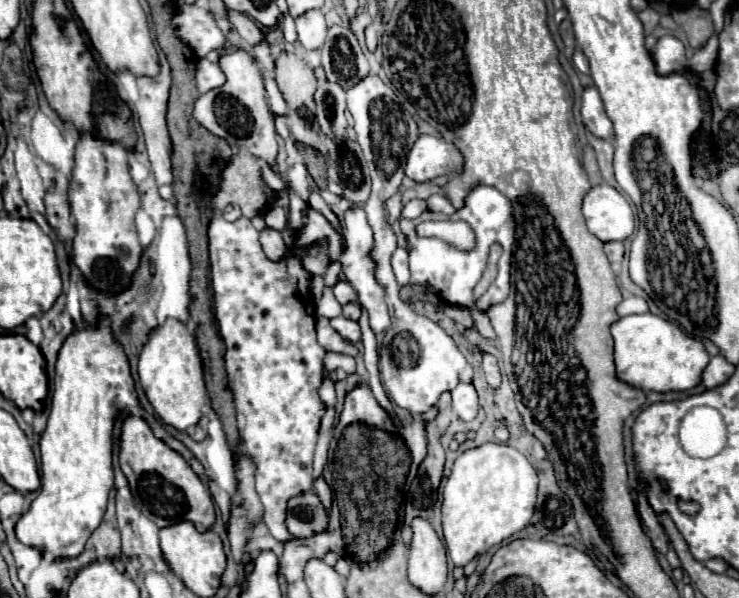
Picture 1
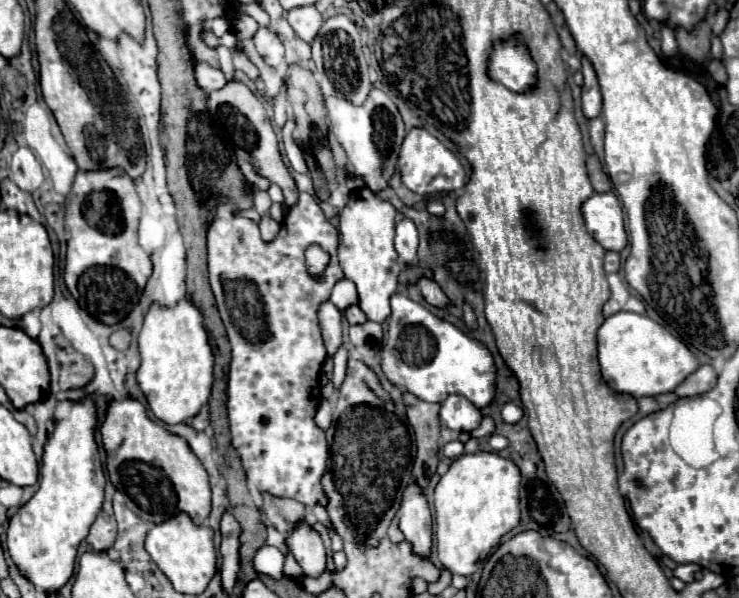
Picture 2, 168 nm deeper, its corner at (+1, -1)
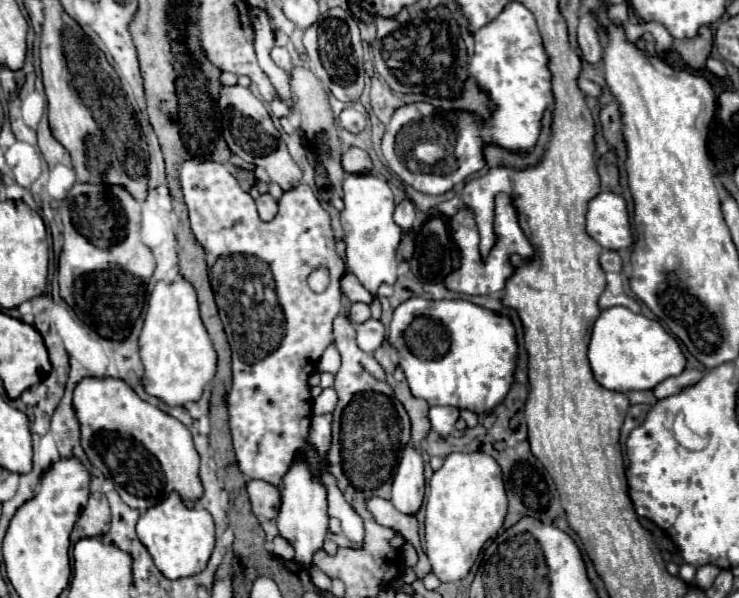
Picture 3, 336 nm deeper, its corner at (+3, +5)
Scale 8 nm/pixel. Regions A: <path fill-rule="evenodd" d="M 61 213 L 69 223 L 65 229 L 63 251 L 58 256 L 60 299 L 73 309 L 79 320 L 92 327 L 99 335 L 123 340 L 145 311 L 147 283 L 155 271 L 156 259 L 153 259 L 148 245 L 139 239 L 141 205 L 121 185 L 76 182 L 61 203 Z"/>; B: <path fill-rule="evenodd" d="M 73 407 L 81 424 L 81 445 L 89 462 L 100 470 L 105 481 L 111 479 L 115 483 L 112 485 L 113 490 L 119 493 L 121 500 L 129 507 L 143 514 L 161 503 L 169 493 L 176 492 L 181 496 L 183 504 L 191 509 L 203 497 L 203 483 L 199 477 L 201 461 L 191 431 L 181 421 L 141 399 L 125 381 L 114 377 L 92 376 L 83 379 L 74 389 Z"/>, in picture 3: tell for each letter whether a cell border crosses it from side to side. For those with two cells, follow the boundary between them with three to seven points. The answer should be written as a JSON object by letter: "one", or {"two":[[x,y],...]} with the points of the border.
{"A":"one","B":"one"}

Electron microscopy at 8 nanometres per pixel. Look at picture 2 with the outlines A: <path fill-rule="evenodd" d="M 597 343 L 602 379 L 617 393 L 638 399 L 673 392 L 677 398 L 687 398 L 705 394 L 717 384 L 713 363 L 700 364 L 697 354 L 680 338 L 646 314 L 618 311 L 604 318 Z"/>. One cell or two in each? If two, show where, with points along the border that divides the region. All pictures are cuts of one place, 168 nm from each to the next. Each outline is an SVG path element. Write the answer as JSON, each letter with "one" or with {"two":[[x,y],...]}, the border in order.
{"A":{"two":[[700,364],[686,376],[671,391]]}}

